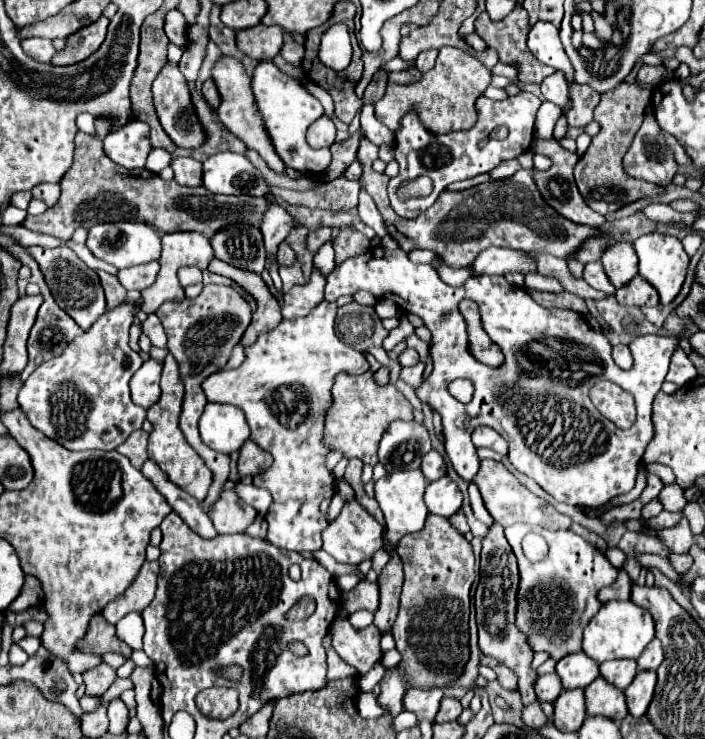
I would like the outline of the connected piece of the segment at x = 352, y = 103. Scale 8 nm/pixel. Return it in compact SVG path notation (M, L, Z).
M324 25L310 29L306 33L306 55L302 61L302 69L304 73L320 87L324 87L330 97L334 99L334 113L344 121L350 123L354 119L354 115L358 113L358 109L362 107L362 99L358 99L354 95L354 87L362 77L362 49L356 43L356 37L352 37L352 45L354 45L354 57L352 63L346 71L330 71L326 67L322 67L316 51L320 45L320 37L324 33Z

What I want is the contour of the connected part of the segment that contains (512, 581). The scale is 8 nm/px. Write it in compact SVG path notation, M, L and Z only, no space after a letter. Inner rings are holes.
M492 525L486 533L486 537L482 539L482 553L480 553L480 581L476 587L476 595L474 595L474 605L476 605L476 625L478 625L478 647L484 655L490 655L494 659L498 659L500 663L504 663L506 667L510 667L516 675L518 675L518 689L522 693L522 703L536 703L536 693L534 693L534 679L536 679L536 671L530 667L532 661L532 651L530 647L526 647L526 637L514 627L514 611L516 611L516 587L518 587L518 565L516 565L516 557L512 553L512 547L508 545L506 537L504 537L504 529L500 525Z

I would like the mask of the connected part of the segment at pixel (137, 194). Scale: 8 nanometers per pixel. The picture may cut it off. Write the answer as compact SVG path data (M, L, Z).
M96 117L96 135L76 135L74 163L62 177L62 197L58 205L46 213L34 217L28 215L24 227L30 231L54 235L58 239L70 239L78 227L90 229L98 223L110 221L144 221L158 231L196 231L202 235L214 235L230 223L254 223L260 225L266 211L266 199L252 199L250 195L218 195L206 187L182 187L176 181L164 181L148 169L124 169L110 161L102 149L102 141L112 133L114 121L108 117Z

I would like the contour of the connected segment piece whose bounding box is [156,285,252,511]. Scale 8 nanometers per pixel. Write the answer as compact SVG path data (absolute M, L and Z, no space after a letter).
M204 285L202 293L198 297L194 297L194 299L184 297L182 301L166 301L158 307L156 315L168 335L168 351L178 361L180 377L186 385L184 405L182 405L182 415L180 415L180 429L182 429L186 441L192 445L192 449L206 461L206 465L214 473L214 483L202 503L204 511L208 511L210 503L214 503L214 499L218 499L218 495L222 493L222 485L228 479L230 457L204 445L198 435L198 419L208 403L206 395L202 391L202 381L206 377L210 377L212 373L220 371L228 363L234 345L242 339L246 327L250 325L252 311L250 311L250 305L246 303L246 299L240 293L236 293L232 287Z

